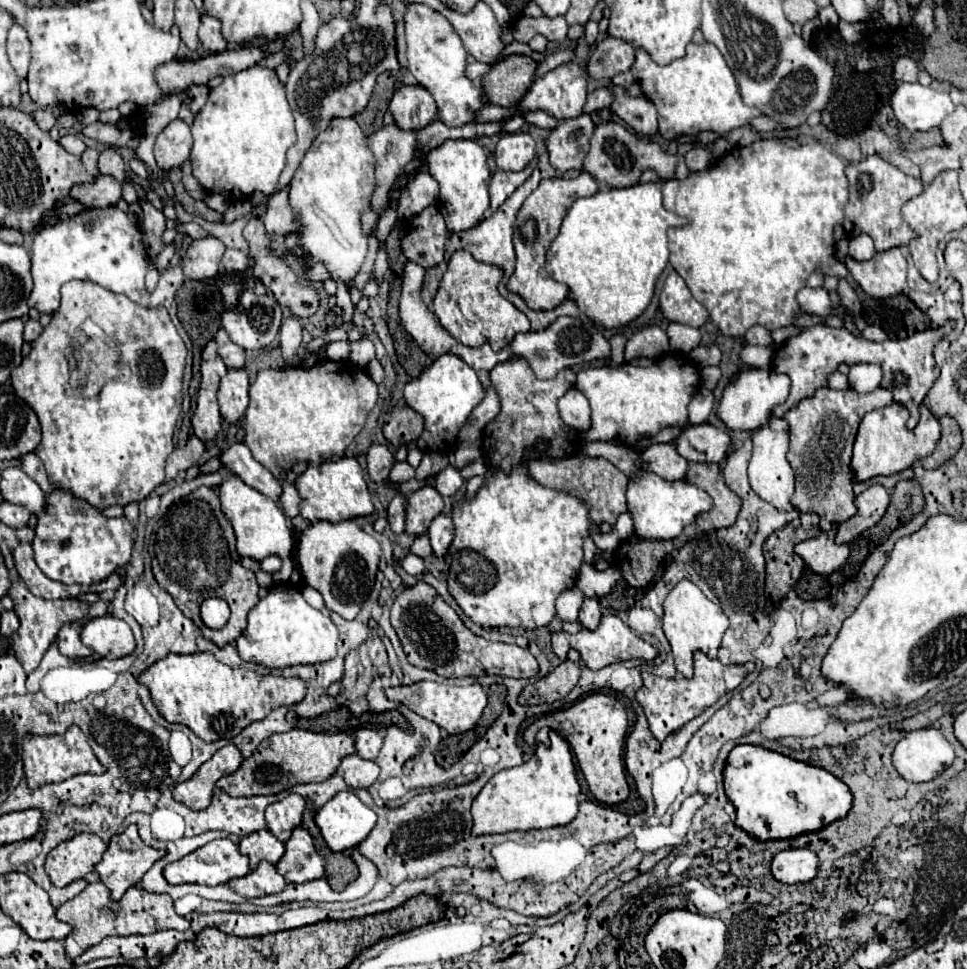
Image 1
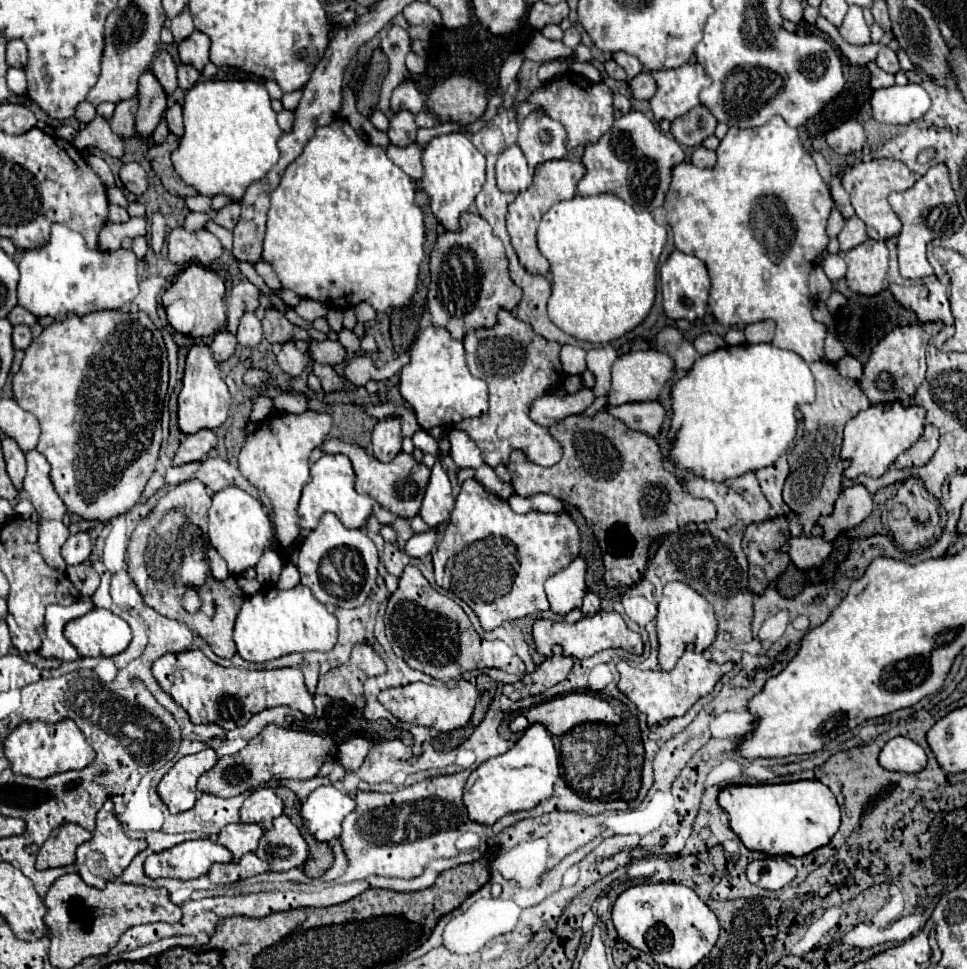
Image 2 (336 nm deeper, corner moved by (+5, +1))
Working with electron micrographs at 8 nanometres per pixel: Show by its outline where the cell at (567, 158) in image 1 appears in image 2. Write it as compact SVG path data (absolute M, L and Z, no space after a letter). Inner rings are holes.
M535 110L519 124L517 146L523 150L529 168L535 168L547 160L565 158L565 138L561 124L545 116L541 110Z

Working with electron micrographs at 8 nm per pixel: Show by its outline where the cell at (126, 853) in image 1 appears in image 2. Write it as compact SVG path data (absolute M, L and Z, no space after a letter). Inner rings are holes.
M107 800L101 810L97 812L97 826L93 830L93 836L91 840L83 842L79 848L77 848L77 872L79 876L89 884L89 886L95 886L95 888L103 888L107 882L115 880L121 876L121 872L131 864L131 860L137 856L137 852L145 850L145 840L133 840L129 838L123 828L121 828L121 822L117 820L115 812L113 812L113 802Z

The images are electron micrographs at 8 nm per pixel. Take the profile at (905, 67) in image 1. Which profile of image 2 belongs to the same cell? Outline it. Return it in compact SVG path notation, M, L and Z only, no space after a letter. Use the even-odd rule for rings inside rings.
M883 46L881 50L879 50L879 54L877 54L877 66L879 68L883 68L885 72L889 72L889 74L897 74L901 68L899 68L899 62L897 62L897 54L889 48L889 46Z

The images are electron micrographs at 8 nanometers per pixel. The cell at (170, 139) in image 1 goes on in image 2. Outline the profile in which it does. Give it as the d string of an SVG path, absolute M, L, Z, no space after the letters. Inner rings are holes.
M173 104L167 112L165 112L165 120L169 124L169 130L175 134L175 136L183 136L183 114L181 114L181 104Z

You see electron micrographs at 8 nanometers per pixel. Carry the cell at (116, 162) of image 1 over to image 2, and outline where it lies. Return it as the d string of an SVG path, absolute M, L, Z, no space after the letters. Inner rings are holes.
M137 96L129 98L129 100L121 100L115 106L115 114L111 116L111 124L113 124L113 132L117 132L123 138L135 136L135 112L137 112Z

